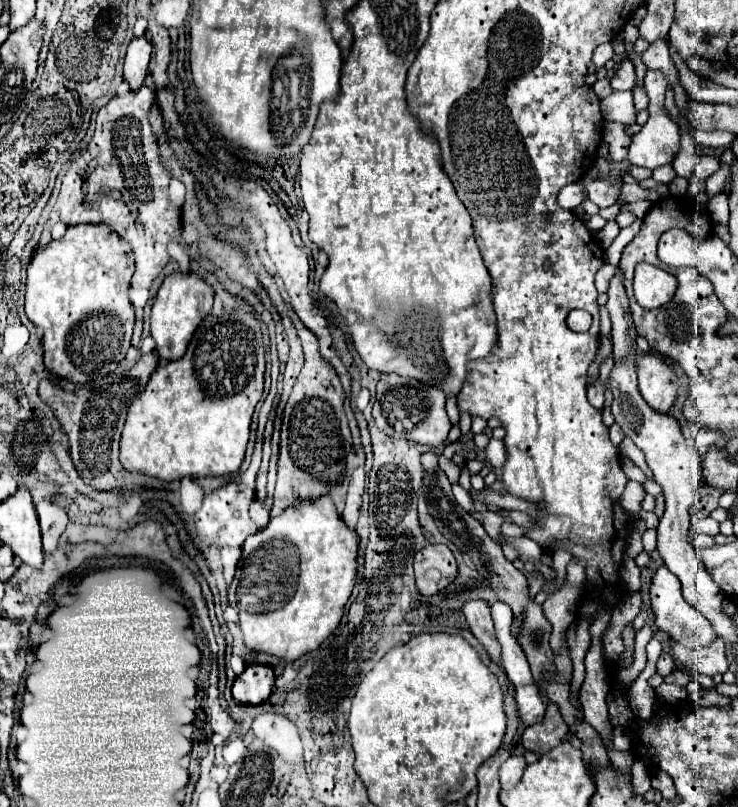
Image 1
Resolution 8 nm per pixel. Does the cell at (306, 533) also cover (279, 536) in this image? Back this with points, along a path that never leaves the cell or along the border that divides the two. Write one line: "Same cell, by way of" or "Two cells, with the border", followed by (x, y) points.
Same cell, by way of (292, 528)

